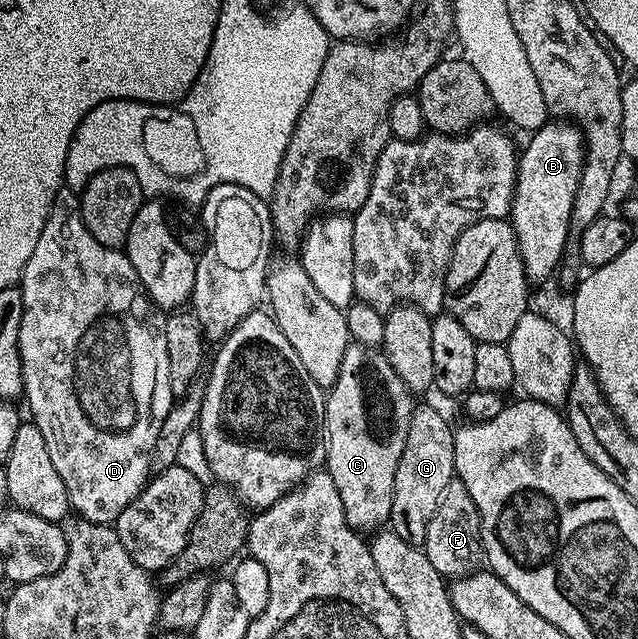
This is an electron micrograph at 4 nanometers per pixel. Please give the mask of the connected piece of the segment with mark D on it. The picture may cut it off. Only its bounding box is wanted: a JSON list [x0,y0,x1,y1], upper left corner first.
[20,189,176,525]

